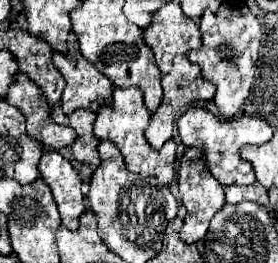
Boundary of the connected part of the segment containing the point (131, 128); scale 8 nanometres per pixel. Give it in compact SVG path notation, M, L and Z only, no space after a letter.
M115 87L113 89L113 97L111 97L111 103L109 105L103 105L97 113L97 121L95 121L95 135L99 139L109 139L113 141L123 159L125 159L125 165L129 171L133 173L139 173L143 177L155 177L161 185L169 185L175 177L175 151L177 151L177 145L173 139L169 139L159 151L153 149L143 131L149 123L149 117L151 113L147 111L145 103L143 103L143 93L139 87Z

